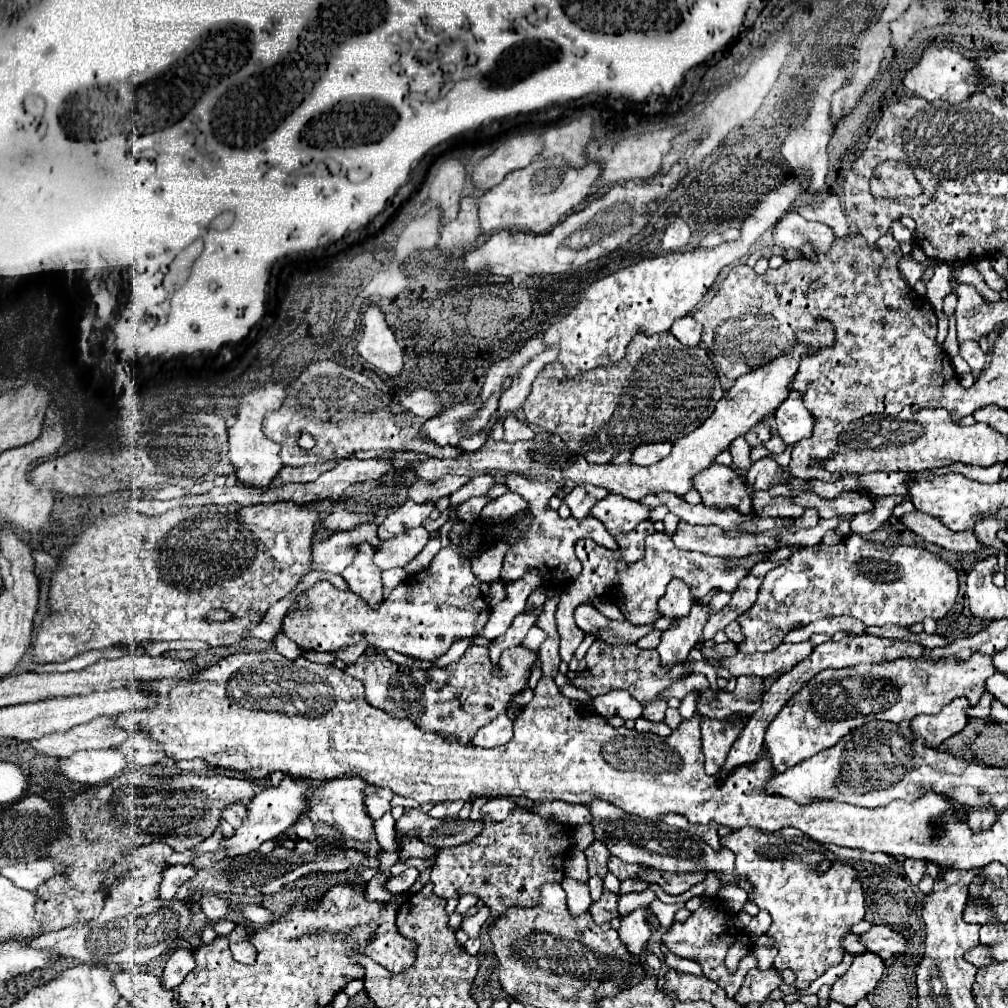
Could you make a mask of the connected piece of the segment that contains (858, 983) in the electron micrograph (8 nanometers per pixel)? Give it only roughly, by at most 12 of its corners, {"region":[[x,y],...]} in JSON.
{"region":[[862,952],[842,974],[830,996],[854,1006],[876,988],[884,962]]}

